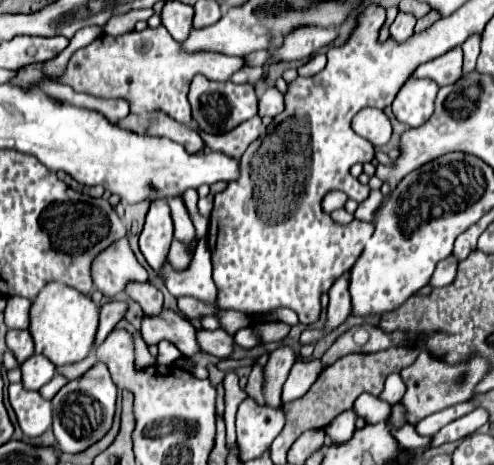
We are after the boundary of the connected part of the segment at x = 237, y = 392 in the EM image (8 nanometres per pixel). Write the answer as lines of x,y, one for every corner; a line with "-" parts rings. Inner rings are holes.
228,371
224,377
224,421
226,421
226,439
230,445
236,443
236,431
234,431
234,417
238,405
244,401
248,395
238,384
238,375
234,371

